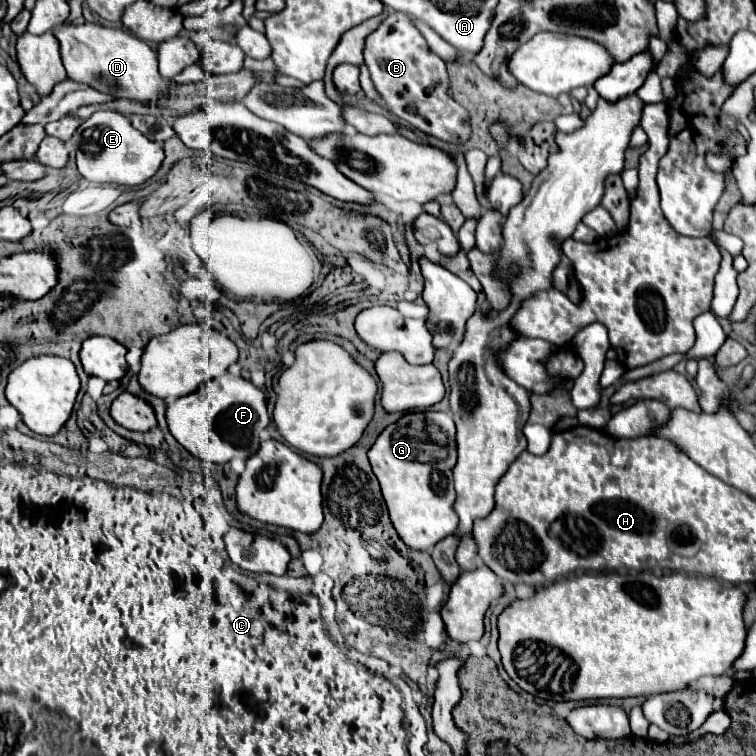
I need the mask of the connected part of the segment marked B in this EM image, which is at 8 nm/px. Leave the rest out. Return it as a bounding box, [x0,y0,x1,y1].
[363,14,469,144]

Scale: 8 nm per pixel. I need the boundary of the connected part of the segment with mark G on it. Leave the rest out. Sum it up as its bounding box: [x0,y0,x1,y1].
[369,412,459,550]

